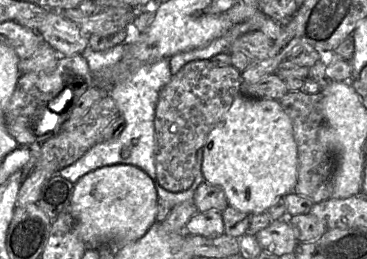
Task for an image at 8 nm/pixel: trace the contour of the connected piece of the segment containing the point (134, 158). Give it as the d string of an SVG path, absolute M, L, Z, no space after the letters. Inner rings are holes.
M162 58L153 62L142 63L129 77L109 88L107 95L113 98L120 116L124 119L123 130L117 137L97 143L81 158L62 168L57 174L75 184L79 178L98 168L115 164L129 164L144 171L156 184L156 188L162 189L157 182L155 171L154 120L159 93L171 77L169 58Z

